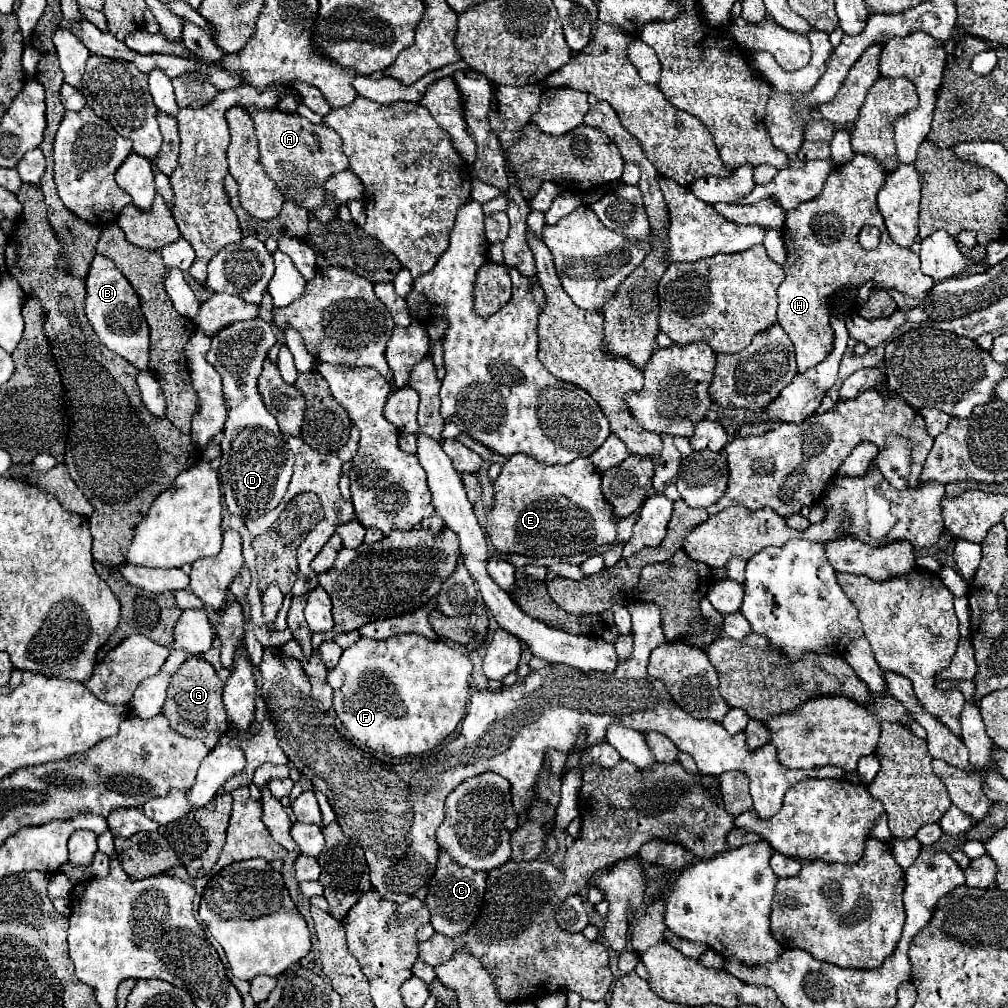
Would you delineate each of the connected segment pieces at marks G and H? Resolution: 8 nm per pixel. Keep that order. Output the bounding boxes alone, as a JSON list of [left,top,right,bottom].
[[162,656,228,750],[778,154,934,374]]

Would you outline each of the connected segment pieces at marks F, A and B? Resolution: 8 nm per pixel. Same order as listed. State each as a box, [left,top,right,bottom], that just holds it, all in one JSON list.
[[326,634,472,758],[246,106,350,212],[84,254,150,371]]

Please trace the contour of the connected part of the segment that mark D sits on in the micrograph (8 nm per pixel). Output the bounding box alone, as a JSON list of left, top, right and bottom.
[206,318,294,516]

